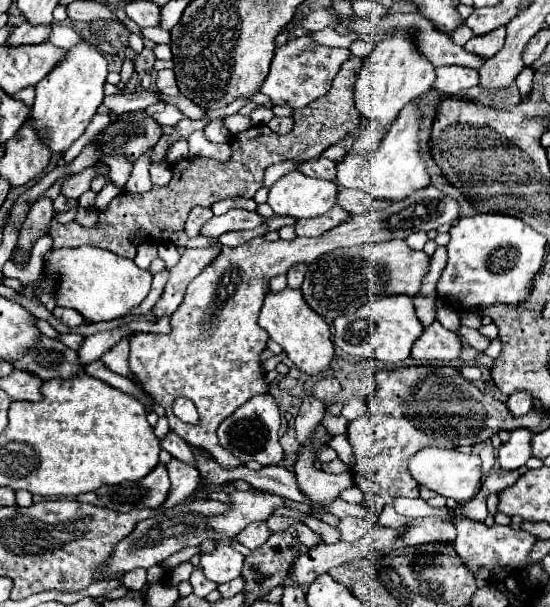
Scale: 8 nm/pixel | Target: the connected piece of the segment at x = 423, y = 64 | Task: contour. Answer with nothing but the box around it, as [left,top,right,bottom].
[351,31,437,153]

